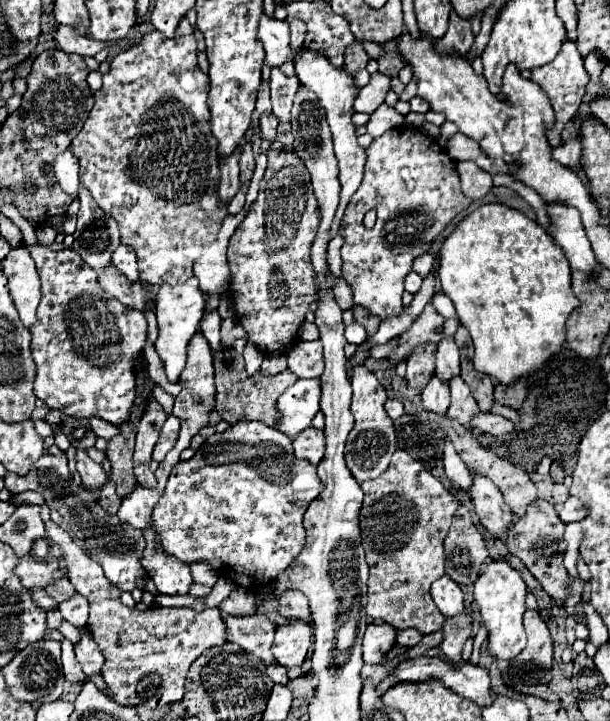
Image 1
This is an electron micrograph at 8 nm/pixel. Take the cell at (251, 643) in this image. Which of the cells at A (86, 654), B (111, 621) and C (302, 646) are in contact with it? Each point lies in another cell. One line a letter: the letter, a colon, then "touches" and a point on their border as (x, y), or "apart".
A: apart
B: touches (225, 626)
C: touches (272, 655)

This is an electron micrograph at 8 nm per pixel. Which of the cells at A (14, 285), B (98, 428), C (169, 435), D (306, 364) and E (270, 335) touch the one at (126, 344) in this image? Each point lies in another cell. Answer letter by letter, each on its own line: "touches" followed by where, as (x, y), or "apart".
A: touches (39, 283)
B: touches (105, 420)
C: apart
D: apart
E: apart

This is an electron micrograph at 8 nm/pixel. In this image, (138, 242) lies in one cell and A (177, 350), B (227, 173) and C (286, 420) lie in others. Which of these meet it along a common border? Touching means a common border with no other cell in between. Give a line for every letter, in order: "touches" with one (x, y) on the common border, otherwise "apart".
A: touches (174, 285)
B: touches (219, 184)
C: apart

